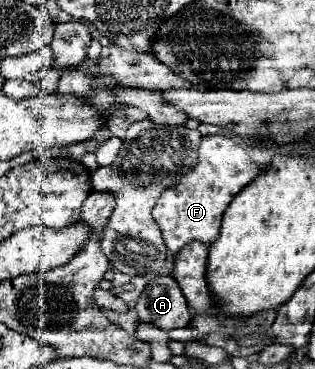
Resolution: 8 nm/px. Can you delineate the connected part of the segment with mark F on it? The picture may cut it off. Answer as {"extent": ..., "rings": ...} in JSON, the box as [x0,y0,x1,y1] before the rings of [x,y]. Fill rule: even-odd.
{"extent":[153,136,259,254],"rings":[[[205,136],[199,146],[195,168],[189,170],[179,180],[179,184],[167,188],[153,208],[153,218],[163,232],[163,240],[169,252],[177,254],[185,244],[193,240],[213,244],[219,236],[219,224],[225,208],[257,174],[259,166],[249,158],[241,144],[223,136]]]}

